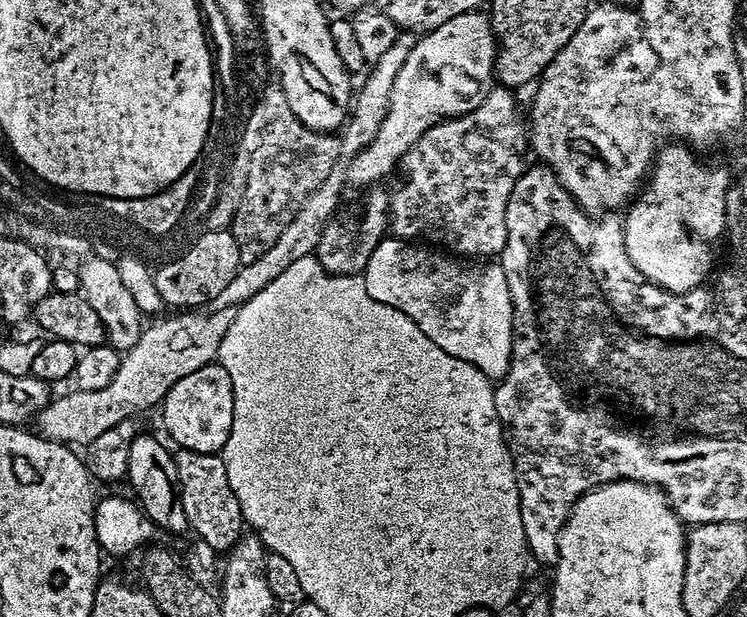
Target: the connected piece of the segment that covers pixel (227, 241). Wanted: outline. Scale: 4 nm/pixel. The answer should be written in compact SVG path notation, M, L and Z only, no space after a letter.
M205 231L205 236L200 236L177 260L172 260L169 264L164 264L159 269L155 269L154 275L156 285L158 286L158 294L162 294L165 305L173 304L176 310L200 310L205 306L211 305L214 298L218 298L218 294L222 294L222 290L226 290L226 286L230 286L230 278L234 278L234 274L240 268L240 255L238 254L238 246L234 242L231 231Z

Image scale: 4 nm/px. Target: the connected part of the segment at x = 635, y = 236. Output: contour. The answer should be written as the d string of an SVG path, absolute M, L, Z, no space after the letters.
M687 143L665 144L656 153L642 191L627 205L628 217L625 215L622 220L624 249L630 262L634 262L636 269L644 275L649 284L656 284L668 292L688 292L691 288L701 287L713 275L712 263L716 260L716 243L719 240L721 243L726 236L726 194L730 175L728 176L724 168L703 164L695 155L699 156Z

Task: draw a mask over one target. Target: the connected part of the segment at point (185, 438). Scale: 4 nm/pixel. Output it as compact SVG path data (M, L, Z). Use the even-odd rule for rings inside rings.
M219 362L207 364L194 370L194 374L186 374L186 378L174 382L172 389L164 395L163 408L164 428L168 431L167 439L173 445L195 452L219 453L226 446L226 438L230 438L230 426L234 422L234 382L230 382L230 374L226 374Z

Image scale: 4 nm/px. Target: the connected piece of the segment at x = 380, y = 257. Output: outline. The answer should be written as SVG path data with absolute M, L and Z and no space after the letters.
M385 238L378 242L370 254L362 275L366 282L366 294L370 294L374 302L382 302L406 314L406 318L410 318L418 330L430 338L430 342L442 346L446 354L469 360L474 366L485 370L506 370L511 366L512 299L504 268L499 262L469 262L432 246L421 246L399 238Z

